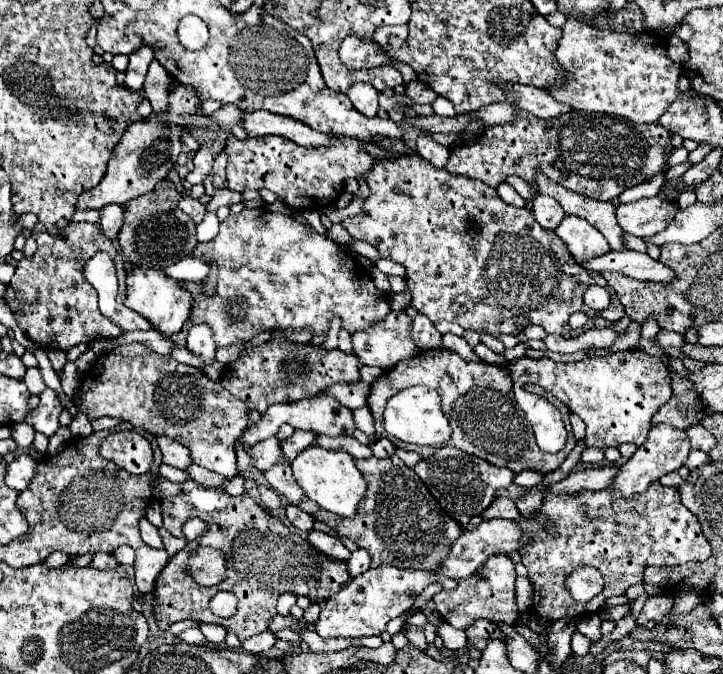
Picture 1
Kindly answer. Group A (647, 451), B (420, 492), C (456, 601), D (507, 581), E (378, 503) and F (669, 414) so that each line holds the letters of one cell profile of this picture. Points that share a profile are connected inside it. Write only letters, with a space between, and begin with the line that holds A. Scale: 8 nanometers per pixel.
A
B E
C D
F

